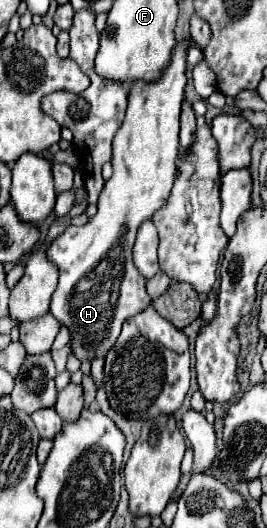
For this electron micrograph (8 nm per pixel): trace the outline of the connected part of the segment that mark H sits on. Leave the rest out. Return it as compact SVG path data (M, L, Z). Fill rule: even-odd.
M187 38L177 42L167 68L161 72L157 80L135 80L131 84L125 120L113 138L113 176L105 182L105 188L99 196L97 214L85 226L69 226L47 250L49 260L59 268L59 284L51 300L51 314L57 316L57 320L71 330L71 350L79 360L95 360L99 356L105 356L119 338L121 324L129 316L141 312L151 304L151 298L145 292L145 278L131 260L131 248L139 224L143 220L149 220L155 214L155 210L159 210L165 204L175 180L175 160L179 150L179 114L181 104L185 100L185 70L189 48L191 42Z

